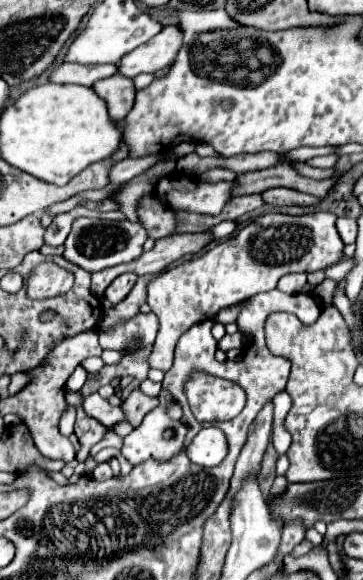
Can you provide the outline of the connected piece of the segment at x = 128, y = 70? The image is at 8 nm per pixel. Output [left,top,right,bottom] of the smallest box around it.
[118,25,182,77]

